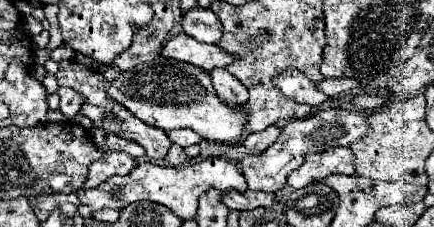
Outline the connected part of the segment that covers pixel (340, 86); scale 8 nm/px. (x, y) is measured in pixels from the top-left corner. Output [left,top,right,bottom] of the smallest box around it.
[316,79,358,97]

